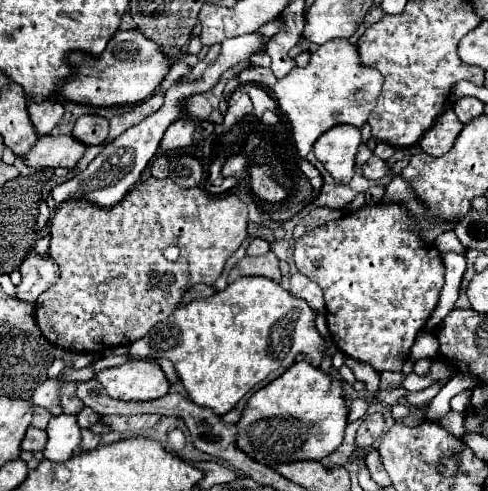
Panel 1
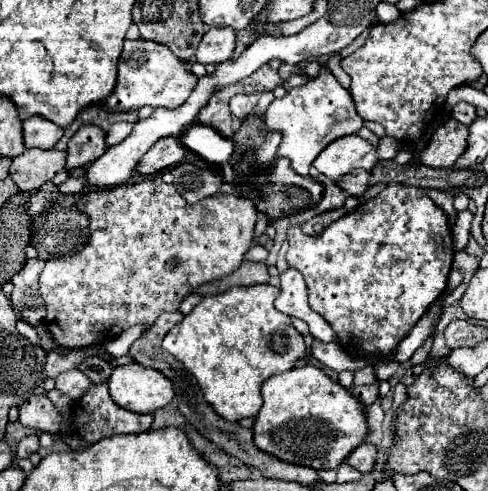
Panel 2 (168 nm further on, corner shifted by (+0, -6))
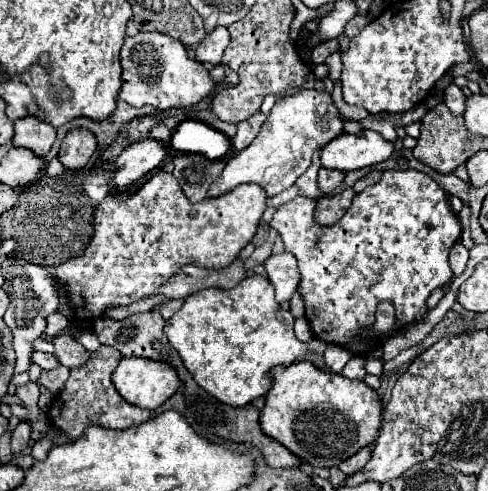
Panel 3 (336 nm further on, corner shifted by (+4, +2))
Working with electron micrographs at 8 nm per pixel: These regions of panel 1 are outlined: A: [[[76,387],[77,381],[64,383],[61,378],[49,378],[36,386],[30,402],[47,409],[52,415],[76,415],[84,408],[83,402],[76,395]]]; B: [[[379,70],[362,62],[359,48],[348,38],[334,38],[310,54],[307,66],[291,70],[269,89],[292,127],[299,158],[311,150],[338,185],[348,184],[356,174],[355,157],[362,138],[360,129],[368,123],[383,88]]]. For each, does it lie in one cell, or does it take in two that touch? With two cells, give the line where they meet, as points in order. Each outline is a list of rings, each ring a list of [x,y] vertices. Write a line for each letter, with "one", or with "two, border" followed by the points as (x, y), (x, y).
A: two, border (64, 383), (59, 390), (59, 404), (63, 412)
B: two, border (360, 128), (350, 124), (337, 124), (324, 132), (314, 142), (312, 149)

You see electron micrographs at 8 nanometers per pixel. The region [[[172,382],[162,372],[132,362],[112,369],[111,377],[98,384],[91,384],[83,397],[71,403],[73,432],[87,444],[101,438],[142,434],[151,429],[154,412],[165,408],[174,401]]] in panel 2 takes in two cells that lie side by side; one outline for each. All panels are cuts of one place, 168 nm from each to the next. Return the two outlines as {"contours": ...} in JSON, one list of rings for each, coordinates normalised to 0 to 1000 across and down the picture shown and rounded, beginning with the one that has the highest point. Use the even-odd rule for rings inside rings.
{"contours":[[[[279,737],[230,752],[221,790],[246,831],[281,843],[316,843],[359,809],[352,778],[332,758]]],[[[211,774],[201,782],[189,780],[170,809],[145,821],[148,835],[152,827],[154,841],[148,839],[150,880],[158,882],[178,904],[230,888],[291,884],[291,880],[301,880],[309,874],[316,855],[316,843],[281,843],[279,839],[264,839],[256,831],[246,831],[225,807],[221,774]]]]}

